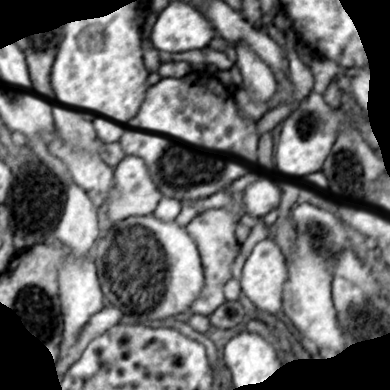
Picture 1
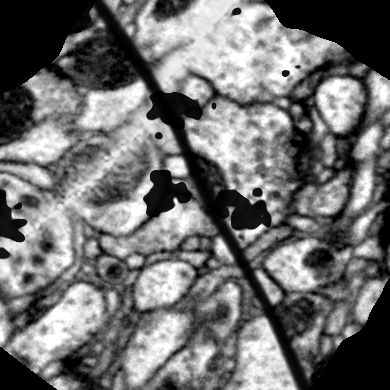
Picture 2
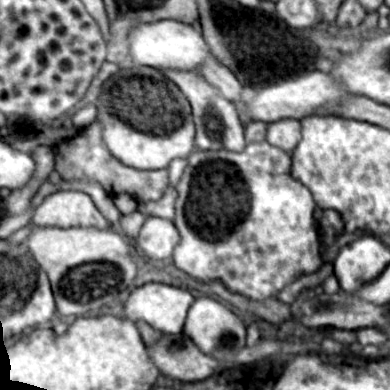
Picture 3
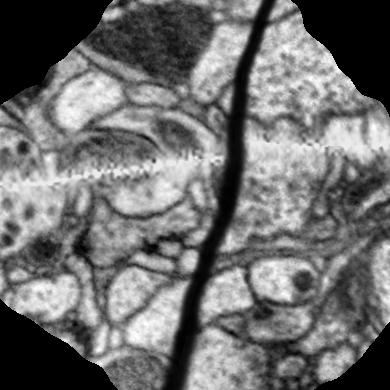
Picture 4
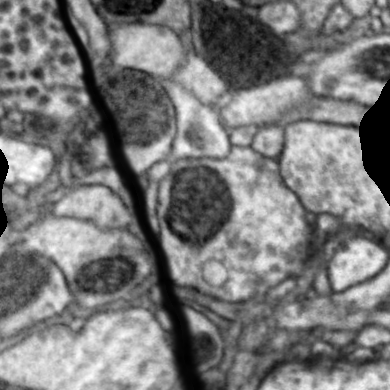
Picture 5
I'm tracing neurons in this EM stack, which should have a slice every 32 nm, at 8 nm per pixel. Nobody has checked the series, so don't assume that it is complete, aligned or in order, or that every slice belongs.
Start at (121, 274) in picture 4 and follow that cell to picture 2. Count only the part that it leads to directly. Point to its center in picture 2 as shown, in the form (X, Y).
(160, 285)

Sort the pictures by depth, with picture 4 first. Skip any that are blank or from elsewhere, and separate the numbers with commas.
4, 3, 5, 1, 2

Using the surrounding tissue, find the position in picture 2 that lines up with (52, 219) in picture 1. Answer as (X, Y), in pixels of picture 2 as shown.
(102, 81)

